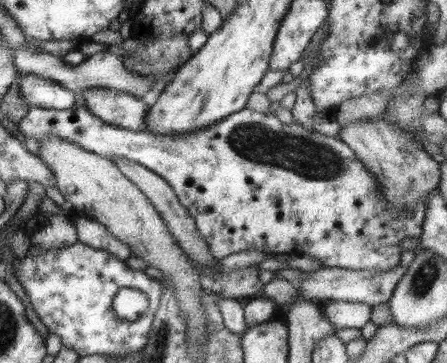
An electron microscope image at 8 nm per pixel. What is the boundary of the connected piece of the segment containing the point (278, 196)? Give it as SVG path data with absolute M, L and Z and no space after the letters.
M31 106L28 110L28 114L20 120L18 128L16 129L17 134L23 139L32 139L33 142L38 140L44 140L49 136L57 136L66 142L71 142L92 154L102 156L108 160L113 158L125 158L131 160L136 164L141 164L146 168L155 172L156 175L168 182L169 187L173 189L175 197L179 198L179 201L186 207L186 210L195 218L196 228L198 232L207 240L208 246L210 247L211 253L218 259L221 260L229 254L234 252L244 252L246 250L254 249L266 252L271 256L280 255L298 255L298 256L312 256L317 261L317 267L326 268L344 268L346 270L375 270L376 272L382 272L383 270L390 270L396 268L400 264L400 255L403 249L400 247L401 242L406 238L421 237L422 223L424 220L424 213L426 208L426 202L428 202L429 195L426 195L415 204L413 210L397 210L395 206L391 206L385 198L382 197L380 189L378 189L378 181L374 179L374 175L366 170L364 164L356 158L355 152L339 138L332 138L331 136L324 136L320 132L316 132L311 128L306 128L300 124L283 124L278 118L272 113L263 114L244 108L241 112L236 112L232 116L224 117L224 120L208 126L208 128L202 128L191 133L184 133L183 135L161 135L156 133L150 133L148 131L132 132L112 126L112 124L106 124L102 122L98 116L94 116L88 108L75 108L71 110L46 110L46 108L38 108Z

